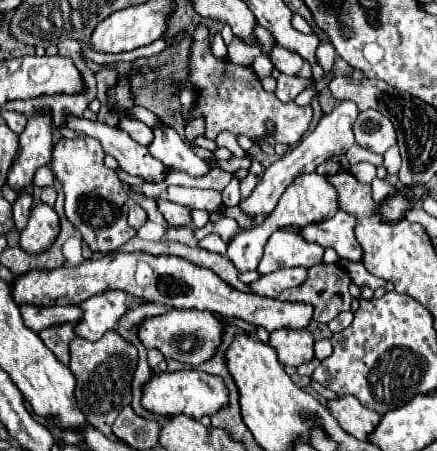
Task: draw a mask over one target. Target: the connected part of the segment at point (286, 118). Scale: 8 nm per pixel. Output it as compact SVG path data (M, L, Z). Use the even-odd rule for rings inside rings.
M204 24L196 26L192 32L192 46L190 46L190 66L188 66L188 82L196 88L196 102L194 108L188 112L188 120L204 116L206 132L204 136L216 140L222 130L232 134L244 134L252 142L266 140L268 144L284 142L288 146L296 146L302 134L308 130L314 110L312 106L296 106L294 102L280 102L276 94L266 92L262 88L260 78L256 76L252 66L232 64L228 58L216 58L210 48L210 32ZM266 122L274 124L274 132L266 132Z

